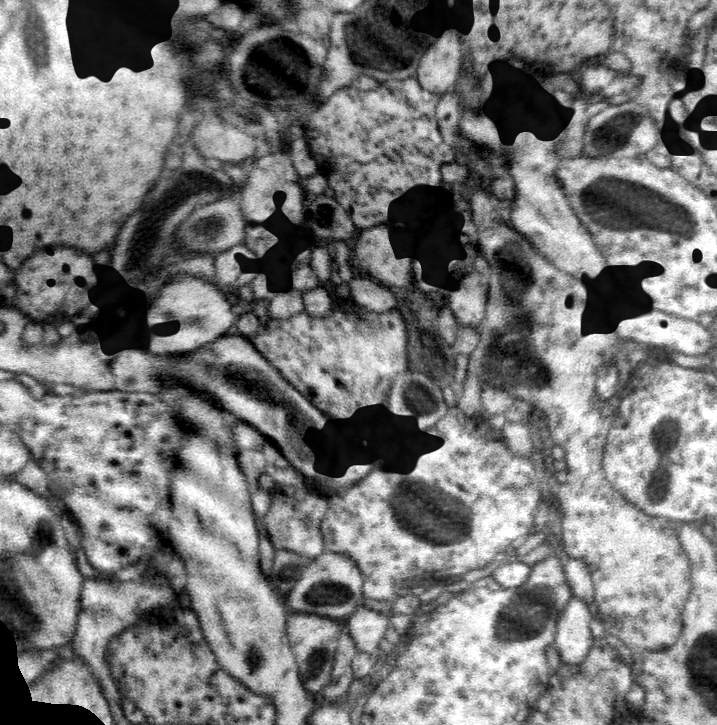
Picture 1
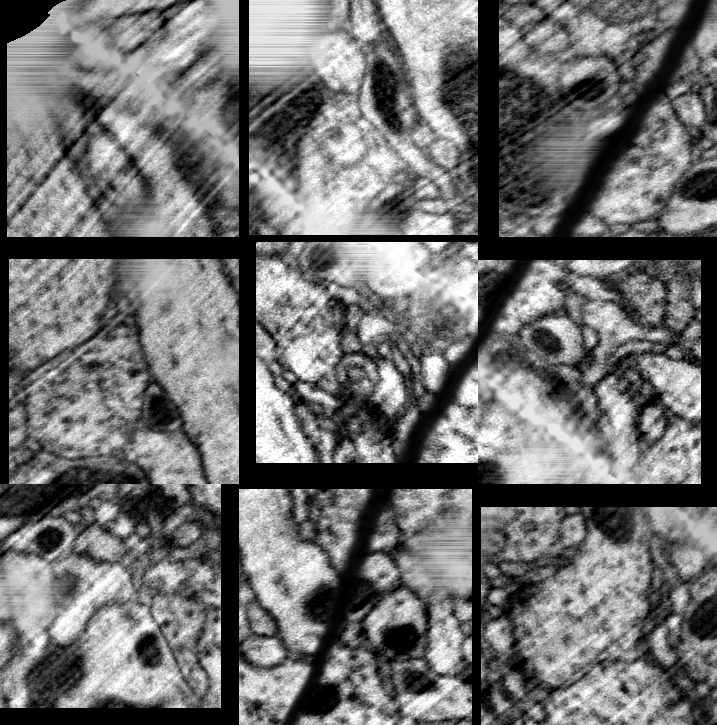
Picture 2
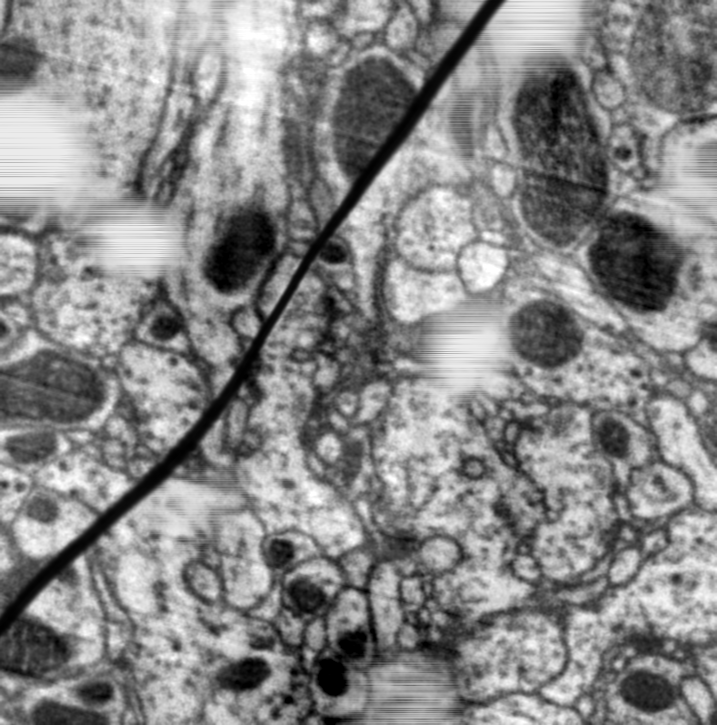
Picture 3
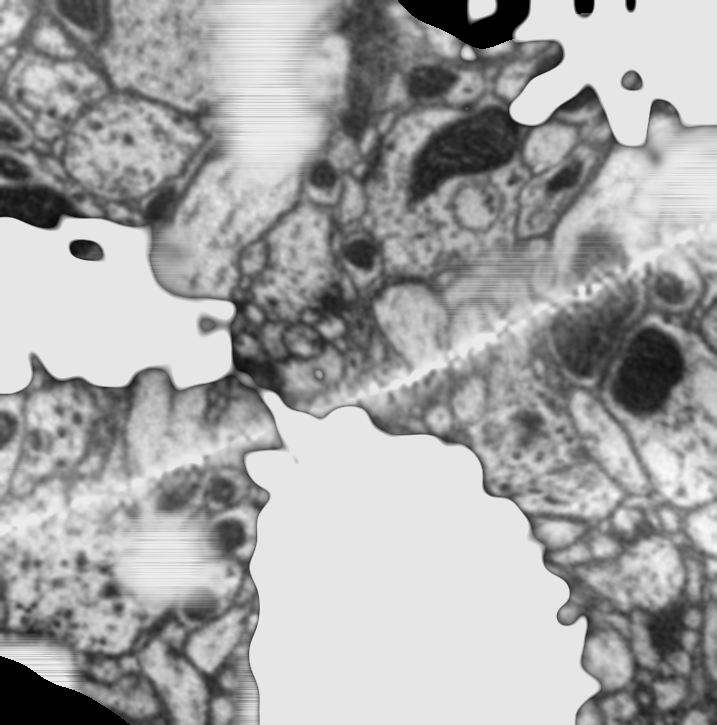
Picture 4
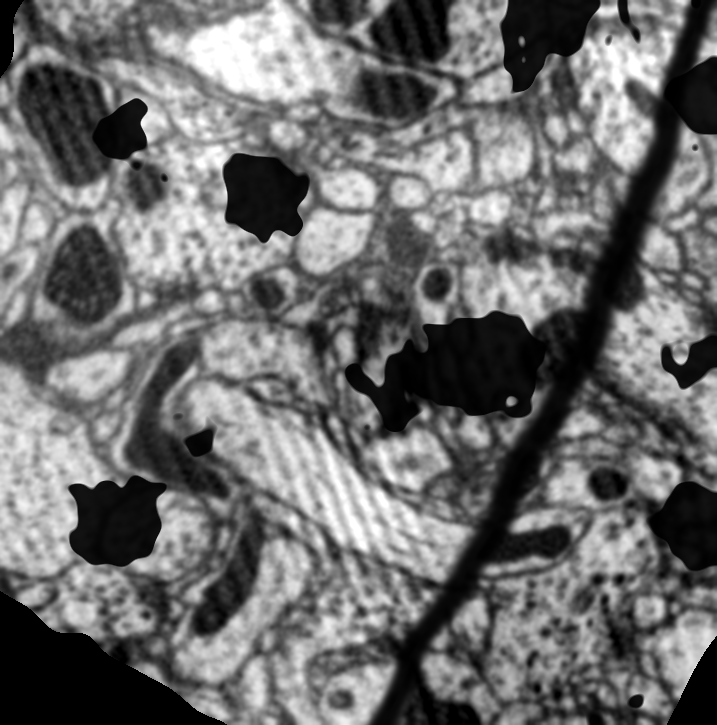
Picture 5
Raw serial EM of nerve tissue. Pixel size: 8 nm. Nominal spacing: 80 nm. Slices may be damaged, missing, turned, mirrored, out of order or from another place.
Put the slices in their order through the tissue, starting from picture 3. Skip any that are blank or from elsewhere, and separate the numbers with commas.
3, 2, 4, 5, 1

